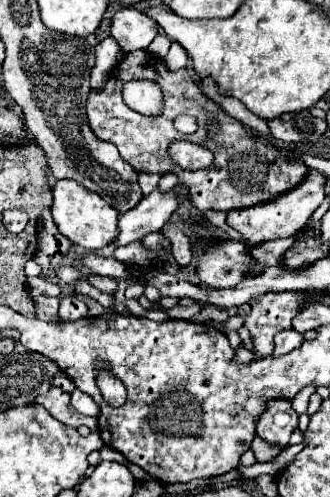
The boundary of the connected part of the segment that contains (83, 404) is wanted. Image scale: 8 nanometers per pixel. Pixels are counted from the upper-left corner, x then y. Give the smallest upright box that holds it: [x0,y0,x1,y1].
[71,389,99,417]

